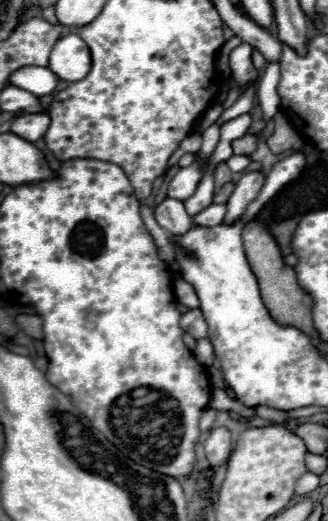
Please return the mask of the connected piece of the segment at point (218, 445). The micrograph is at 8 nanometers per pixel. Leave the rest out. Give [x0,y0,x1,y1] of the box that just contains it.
[204,427,232,467]

